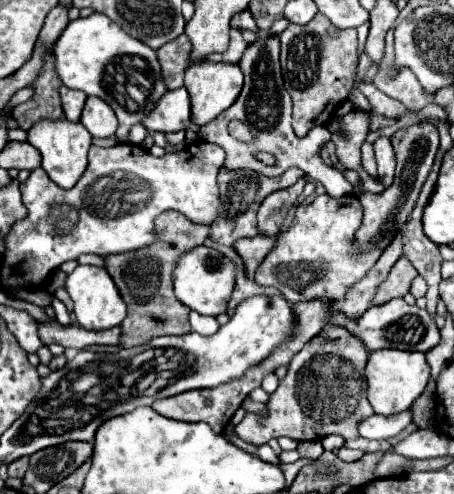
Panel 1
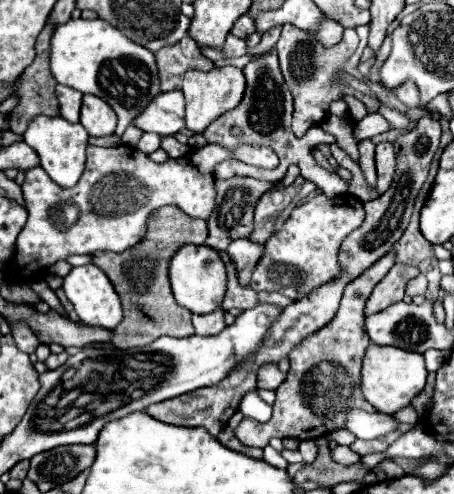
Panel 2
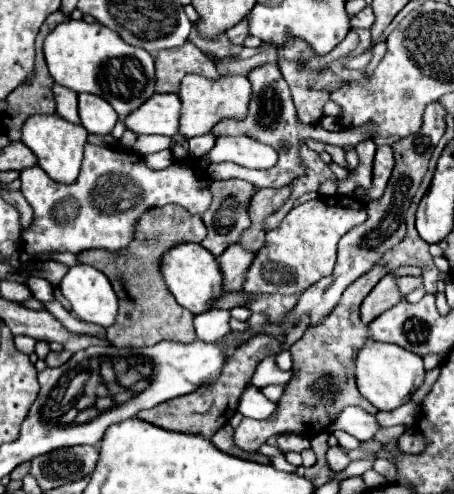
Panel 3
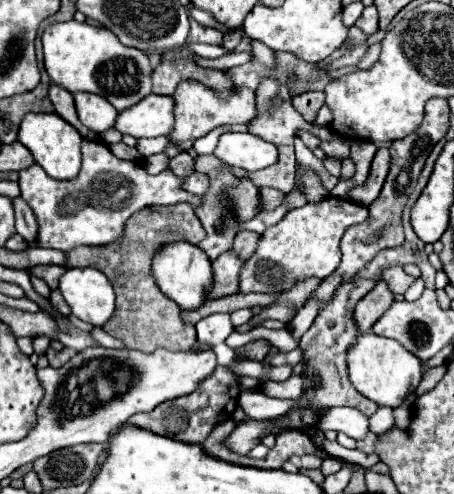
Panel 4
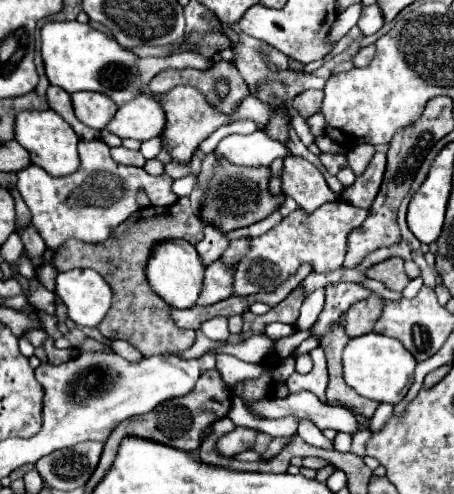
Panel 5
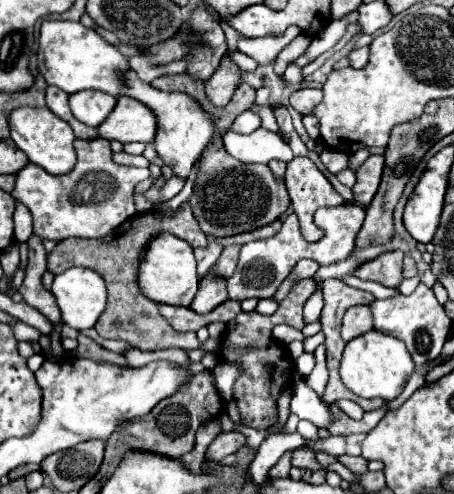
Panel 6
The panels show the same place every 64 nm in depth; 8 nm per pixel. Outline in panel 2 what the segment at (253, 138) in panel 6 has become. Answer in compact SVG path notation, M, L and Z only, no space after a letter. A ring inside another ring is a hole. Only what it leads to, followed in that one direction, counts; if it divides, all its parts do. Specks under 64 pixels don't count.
M208 144L208 146L204 146L202 150L196 150L196 152L188 152L186 156L182 156L182 158L170 158L168 162L164 162L164 164L156 164L156 162L152 162L146 154L142 154L142 152L138 152L136 148L130 148L130 146L114 146L114 148L98 148L98 146L88 146L88 166L84 168L84 172L82 172L82 178L78 180L78 184L74 186L74 188L62 188L62 186L56 186L56 182L52 182L50 180L50 176L38 166L38 168L30 168L26 174L24 174L24 184L22 184L22 192L24 192L24 200L26 200L26 210L28 210L28 222L26 222L26 226L22 228L22 232L20 232L20 236L18 236L18 244L16 244L16 250L13 258L12 268L14 268L14 264L17 267L20 267L20 270L12 270L12 272L16 272L20 278L33 278L38 271L46 269L46 266L50 266L50 264L54 264L54 262L58 262L58 260L64 260L66 256L70 256L70 254L94 254L94 252L98 252L98 250L108 250L108 252L124 252L124 250L128 250L128 248L132 248L132 244L136 244L138 240L142 240L142 236L144 236L144 224L146 224L146 218L152 214L152 210L156 210L156 208L162 208L162 206L166 206L166 204L174 204L174 206L178 206L182 212L186 212L188 216L192 216L192 218L202 218L202 220L208 220L208 216L212 214L212 210L214 210L214 200L216 200L216 190L214 190L214 166L218 164L218 162L222 162L222 160L228 160L228 158L236 158L243 159L243 162L246 164L259 166L266 169L274 169L276 168L276 164L278 164L278 156L276 156L276 152L274 150L270 150L270 148L266 148L266 146L256 146L256 145L247 145L243 144L243 149L241 147L237 147L234 150L228 150L228 148L224 148L222 144Z

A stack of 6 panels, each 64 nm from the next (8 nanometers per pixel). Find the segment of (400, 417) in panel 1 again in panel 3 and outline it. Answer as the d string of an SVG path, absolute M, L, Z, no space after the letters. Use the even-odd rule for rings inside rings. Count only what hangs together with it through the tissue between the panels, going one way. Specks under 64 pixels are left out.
M348 406L334 418L334 422L330 426L326 426L326 430L328 432L342 430L342 432L348 432L350 436L358 438L360 442L366 442L376 434L378 424L376 424L376 418L372 414L364 412L362 408Z

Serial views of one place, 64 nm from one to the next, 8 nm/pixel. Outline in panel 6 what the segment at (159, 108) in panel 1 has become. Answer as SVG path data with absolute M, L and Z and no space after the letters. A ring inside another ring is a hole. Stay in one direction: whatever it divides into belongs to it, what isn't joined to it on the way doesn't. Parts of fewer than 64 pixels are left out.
M122 96L110 114L112 116L98 126L100 138L118 140L122 144L152 142L156 134L156 118L148 108L144 108L144 104Z

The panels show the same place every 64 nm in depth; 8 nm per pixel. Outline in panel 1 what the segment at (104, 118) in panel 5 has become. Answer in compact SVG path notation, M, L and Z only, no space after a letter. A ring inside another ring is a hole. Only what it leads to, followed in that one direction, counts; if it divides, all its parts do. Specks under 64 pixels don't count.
M88 96L86 98L80 122L84 124L84 128L94 138L114 136L114 132L118 128L118 120L116 120L114 110L104 100L98 100L96 96Z

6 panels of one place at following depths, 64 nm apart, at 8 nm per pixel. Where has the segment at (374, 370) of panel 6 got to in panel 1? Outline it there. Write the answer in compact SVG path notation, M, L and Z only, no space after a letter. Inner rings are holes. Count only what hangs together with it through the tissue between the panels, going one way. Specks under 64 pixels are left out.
M384 348L384 350L372 350L368 354L364 376L366 376L366 398L372 404L374 412L382 416L392 416L408 410L412 402L424 392L430 378L430 366L422 352Z

